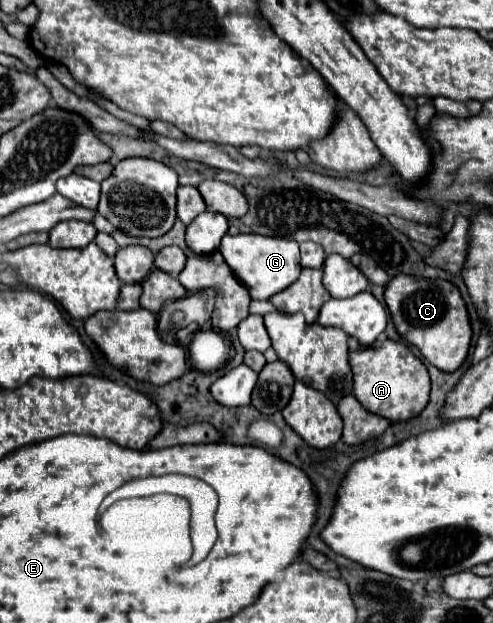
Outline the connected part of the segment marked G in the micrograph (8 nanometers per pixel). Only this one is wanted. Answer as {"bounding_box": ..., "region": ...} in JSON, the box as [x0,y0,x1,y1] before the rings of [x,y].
{"bounding_box":[219,234,301,300],"region":[[[227,234],[221,240],[219,252],[223,254],[231,272],[247,286],[251,298],[255,300],[269,300],[273,294],[293,284],[301,272],[299,244],[295,240],[269,238],[261,234],[237,234],[237,236]]]}

